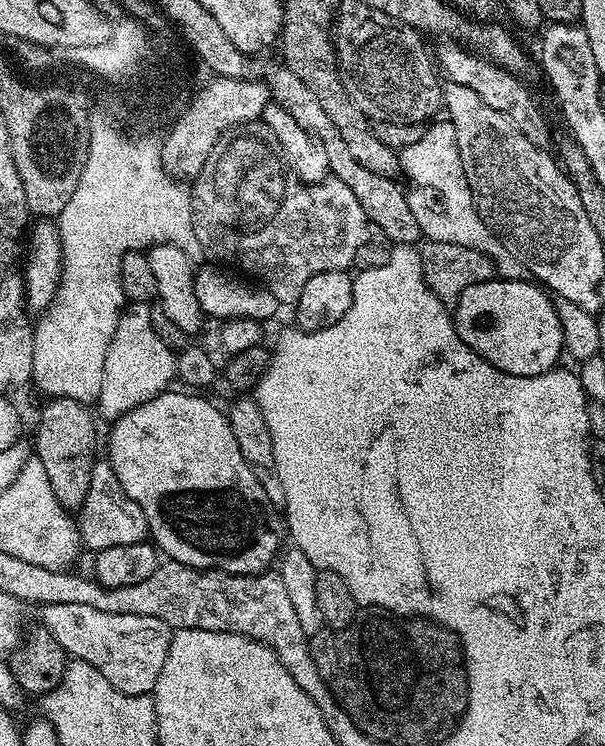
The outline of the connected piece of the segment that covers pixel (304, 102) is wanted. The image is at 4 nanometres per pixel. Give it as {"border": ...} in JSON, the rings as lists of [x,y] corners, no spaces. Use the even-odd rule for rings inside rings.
{"border":[[[277,66],[272,72],[272,80],[270,79],[270,96],[314,137],[316,143],[324,147],[331,175],[336,176],[354,192],[354,198],[358,200],[362,210],[368,215],[369,221],[375,227],[377,224],[385,232],[383,235],[393,245],[415,245],[421,239],[420,227],[414,214],[410,214],[408,199],[401,185],[399,188],[395,184],[397,182],[395,179],[382,174],[374,174],[370,170],[366,170],[366,166],[354,162],[350,150],[346,150],[346,142],[342,142],[338,130],[334,130],[334,122],[330,122],[330,118],[326,118],[326,110],[322,110],[322,104],[318,102],[318,98],[314,98],[310,86],[306,86],[306,82],[302,82],[302,78],[298,78],[298,74],[294,74],[286,67]]]}

